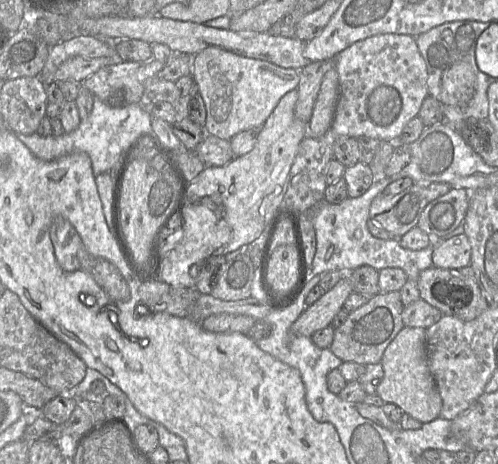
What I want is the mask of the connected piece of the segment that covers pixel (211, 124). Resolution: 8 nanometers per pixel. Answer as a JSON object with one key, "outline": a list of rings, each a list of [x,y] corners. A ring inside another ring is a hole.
{"outline":[[[208,47],[194,55],[191,76],[206,106],[205,134],[229,141],[242,131],[262,127],[281,98],[300,82],[299,70],[240,56],[220,47]]]}

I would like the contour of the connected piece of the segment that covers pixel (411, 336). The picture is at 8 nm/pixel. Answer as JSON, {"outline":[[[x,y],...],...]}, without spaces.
{"outline":[[[404,326],[386,347],[380,362],[384,376],[376,393],[385,403],[395,404],[423,424],[440,418],[442,408],[441,396],[427,364],[425,330]]]}

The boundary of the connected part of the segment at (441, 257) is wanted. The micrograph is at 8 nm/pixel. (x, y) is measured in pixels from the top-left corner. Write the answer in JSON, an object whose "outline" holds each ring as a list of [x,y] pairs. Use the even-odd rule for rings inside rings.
{"outline":[[[465,233],[441,242],[432,254],[433,266],[443,269],[460,269],[471,264],[471,245]]]}

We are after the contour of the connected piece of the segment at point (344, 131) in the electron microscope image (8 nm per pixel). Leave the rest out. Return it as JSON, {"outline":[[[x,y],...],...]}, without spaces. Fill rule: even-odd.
{"outline":[[[381,34],[358,41],[334,57],[338,72],[340,96],[330,128],[335,137],[370,137],[396,142],[403,128],[417,117],[422,102],[428,95],[428,72],[416,37],[408,34]]]}

